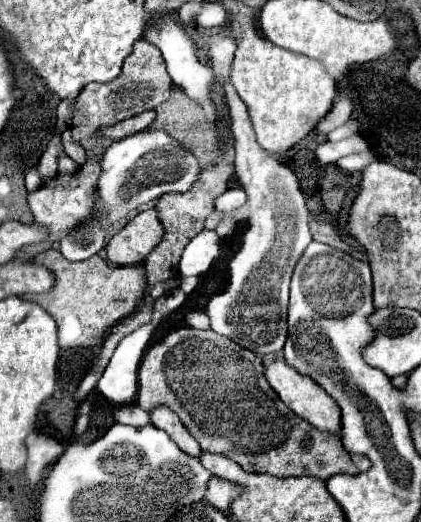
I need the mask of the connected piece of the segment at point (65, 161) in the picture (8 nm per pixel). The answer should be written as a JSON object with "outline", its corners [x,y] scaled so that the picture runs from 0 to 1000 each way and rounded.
{"outline":[[[147,295],[147,299],[143,299],[143,318],[138,318],[138,330],[143,330],[147,337],[176,337],[176,330],[185,330],[185,314],[181,314],[166,299]]]}

